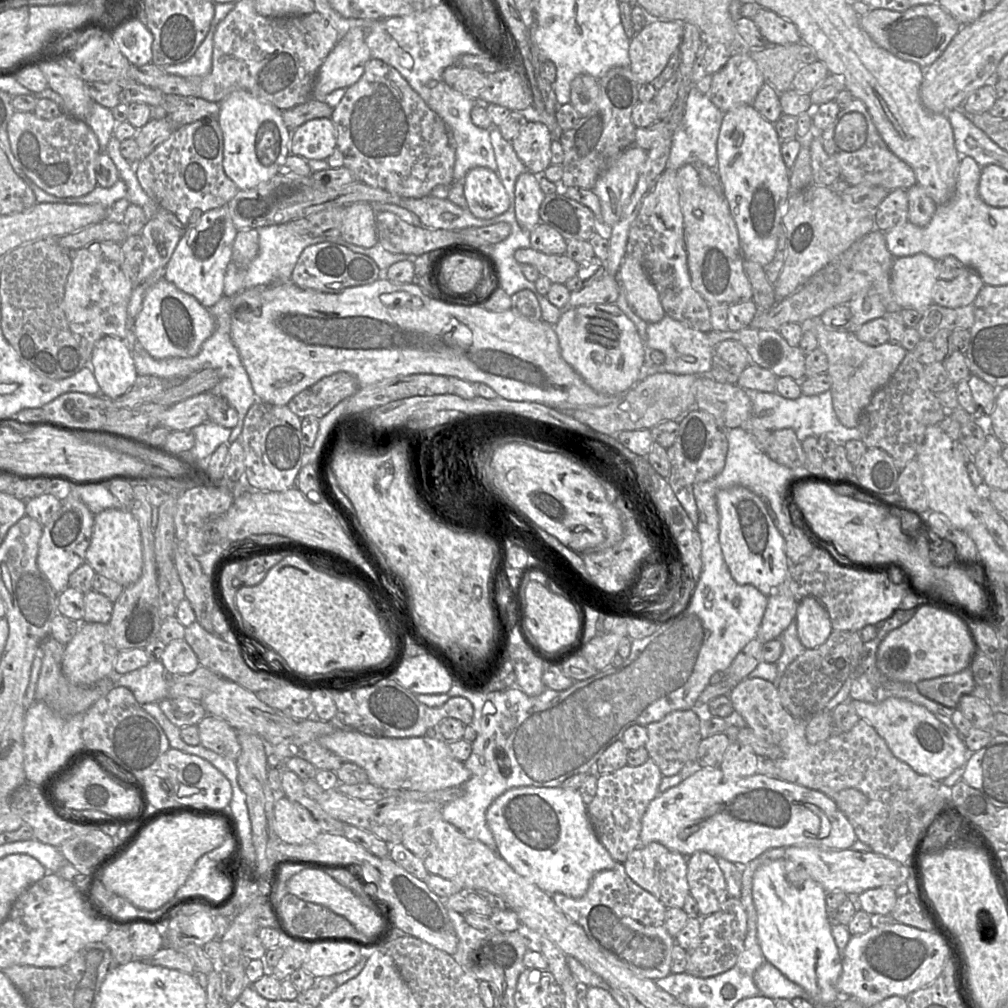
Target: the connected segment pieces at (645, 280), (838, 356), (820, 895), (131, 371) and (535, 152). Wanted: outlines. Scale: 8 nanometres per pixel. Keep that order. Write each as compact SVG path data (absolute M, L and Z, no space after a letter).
M630 255L625 256L617 274L617 280L623 287L630 308L644 321L647 323L659 322L666 315L655 286L636 258Z
M819 318L807 322L806 326L814 332L819 347L827 356L827 373L831 378L830 390L836 416L845 427L855 428L874 393L889 381L908 351L889 342L869 346L861 342L855 332L830 329Z
M780 858L761 865L753 875L753 902L757 913L757 939L766 962L800 985L817 1006L837 1003L841 994L837 982L842 973L842 953L831 933L825 901L826 891L801 865Z
M105 336L95 343L89 366L107 399L126 394L138 376L126 342L115 336Z
M532 119L520 130L511 144L528 171L544 172L551 164L551 142L556 138L548 125Z

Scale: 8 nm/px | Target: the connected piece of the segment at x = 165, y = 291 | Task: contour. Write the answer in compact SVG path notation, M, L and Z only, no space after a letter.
M164 277L148 290L141 310L133 321L133 333L137 341L156 359L195 356L214 330L215 321L209 309Z

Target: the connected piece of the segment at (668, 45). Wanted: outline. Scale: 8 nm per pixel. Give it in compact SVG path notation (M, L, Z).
M664 20L651 22L630 41L629 58L639 85L652 83L679 50L684 34L683 23Z

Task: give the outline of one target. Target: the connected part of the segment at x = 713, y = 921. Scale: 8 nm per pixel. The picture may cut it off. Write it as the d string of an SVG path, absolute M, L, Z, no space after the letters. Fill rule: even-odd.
M728 898L717 912L701 917L699 936L686 952L686 972L695 977L708 978L728 971L736 964L746 935L747 914L743 904L740 898Z

